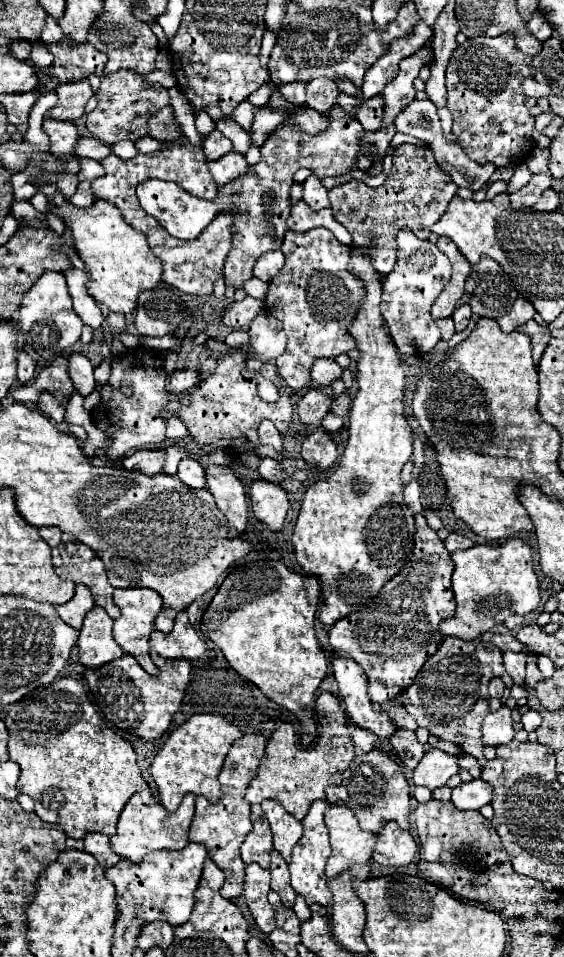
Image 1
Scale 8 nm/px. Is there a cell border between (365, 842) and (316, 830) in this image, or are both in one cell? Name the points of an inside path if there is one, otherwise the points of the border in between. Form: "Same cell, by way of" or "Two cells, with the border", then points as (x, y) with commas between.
Two cells, with the border (331, 804), (325, 814), (325, 824), (329, 831), (329, 842), (331, 845), (331, 853), (327, 860), (325, 872), (331, 882)

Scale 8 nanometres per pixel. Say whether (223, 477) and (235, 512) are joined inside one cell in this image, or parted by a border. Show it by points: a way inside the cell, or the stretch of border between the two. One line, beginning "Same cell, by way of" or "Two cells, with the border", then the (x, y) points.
Same cell, by way of (228, 495)

